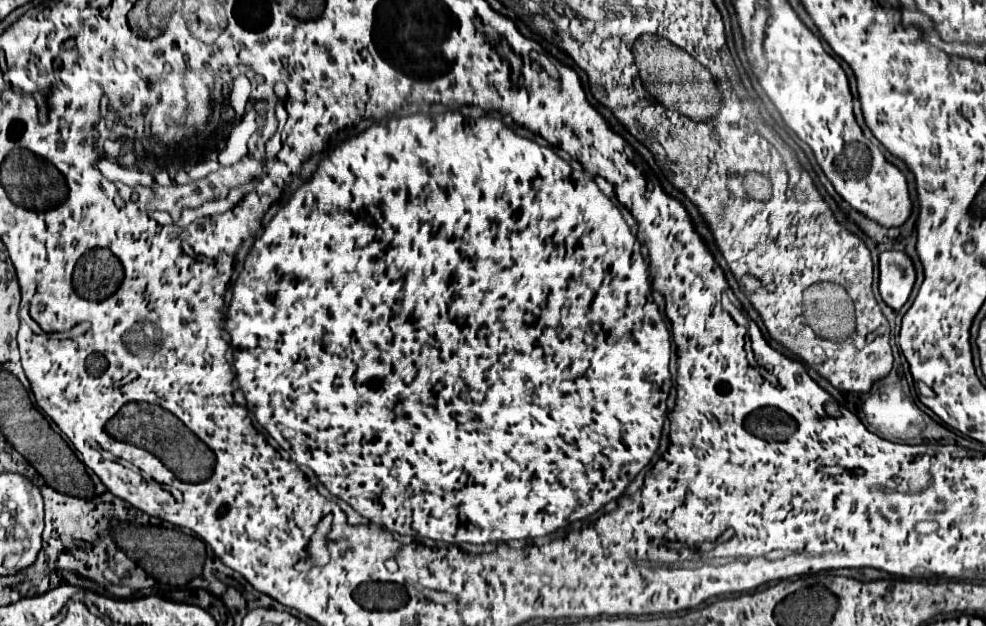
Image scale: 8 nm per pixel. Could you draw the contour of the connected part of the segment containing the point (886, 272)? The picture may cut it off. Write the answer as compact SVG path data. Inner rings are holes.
M884 251L880 255L880 297L898 311L910 297L916 281L916 271L908 255L900 251Z

